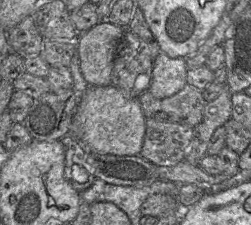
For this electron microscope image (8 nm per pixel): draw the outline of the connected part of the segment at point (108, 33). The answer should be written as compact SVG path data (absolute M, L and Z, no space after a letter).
M107 19L87 30L76 44L80 69L89 86L108 86L124 29Z

